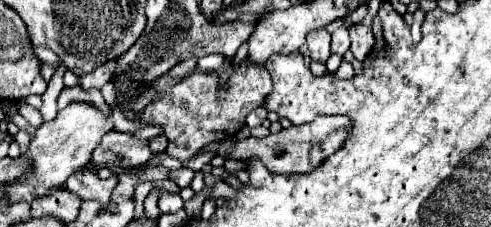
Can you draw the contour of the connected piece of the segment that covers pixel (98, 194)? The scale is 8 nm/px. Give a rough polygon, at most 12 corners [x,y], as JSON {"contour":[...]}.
{"contour":[[83,166],[69,176],[65,186],[83,200],[107,200],[117,176],[101,180],[97,170]]}

